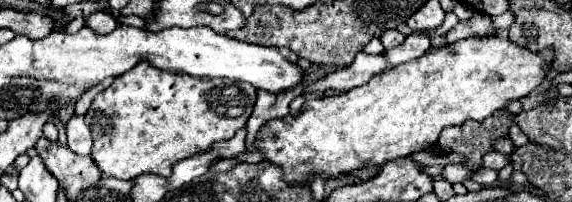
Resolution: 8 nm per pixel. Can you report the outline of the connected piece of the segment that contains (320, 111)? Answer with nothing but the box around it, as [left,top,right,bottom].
[258,35,554,185]

